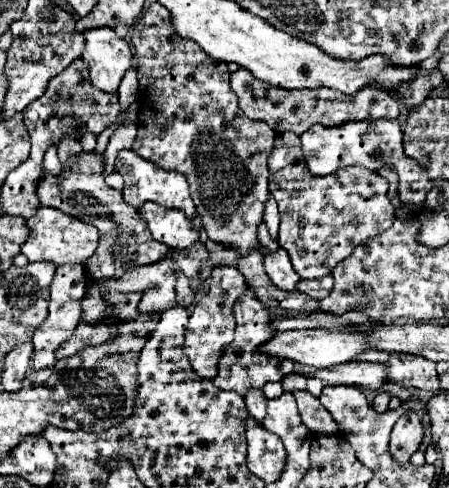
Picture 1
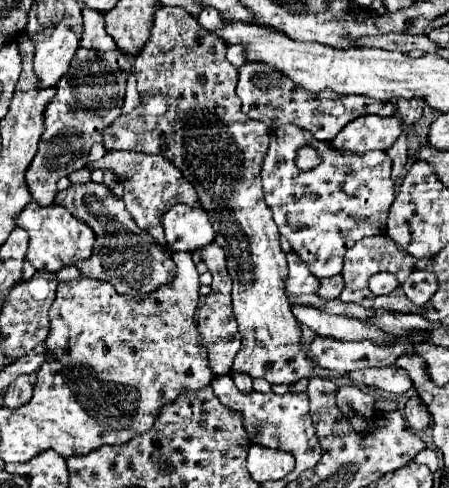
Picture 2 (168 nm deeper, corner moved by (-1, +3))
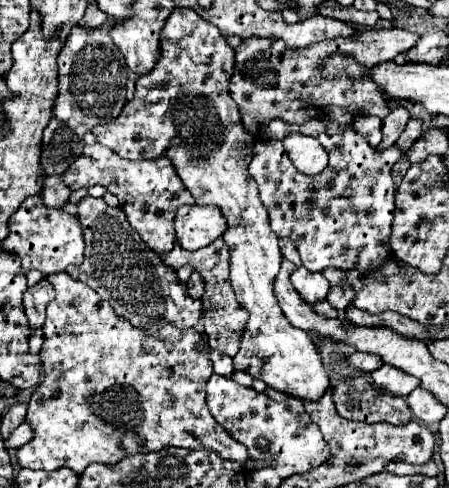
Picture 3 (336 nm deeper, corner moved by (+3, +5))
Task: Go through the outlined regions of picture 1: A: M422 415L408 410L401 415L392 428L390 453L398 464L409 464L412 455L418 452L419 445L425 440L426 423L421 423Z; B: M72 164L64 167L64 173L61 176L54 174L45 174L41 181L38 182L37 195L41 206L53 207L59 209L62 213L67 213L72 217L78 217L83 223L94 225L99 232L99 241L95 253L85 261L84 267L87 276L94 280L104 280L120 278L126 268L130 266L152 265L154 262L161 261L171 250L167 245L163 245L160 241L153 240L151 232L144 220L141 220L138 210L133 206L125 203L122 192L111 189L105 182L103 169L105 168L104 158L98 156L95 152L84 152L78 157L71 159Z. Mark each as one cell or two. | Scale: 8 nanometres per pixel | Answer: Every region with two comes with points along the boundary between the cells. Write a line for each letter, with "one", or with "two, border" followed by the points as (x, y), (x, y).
A: one
B: one

